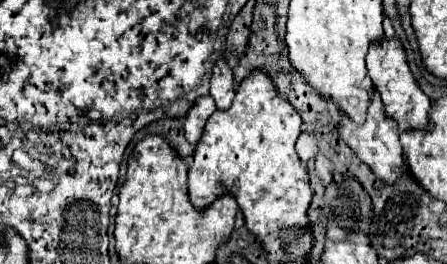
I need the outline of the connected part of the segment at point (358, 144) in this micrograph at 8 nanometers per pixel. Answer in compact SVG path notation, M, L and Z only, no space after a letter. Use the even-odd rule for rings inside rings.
M372 93L372 101L368 107L368 117L364 127L362 125L354 125L344 113L340 113L342 117L342 125L340 125L340 137L352 147L352 151L358 155L358 159L362 163L366 163L372 173L384 181L386 185L394 185L394 181L398 181L402 169L404 169L404 159L402 159L402 145L398 139L398 125L394 119L384 115L384 105L378 97L378 93Z

